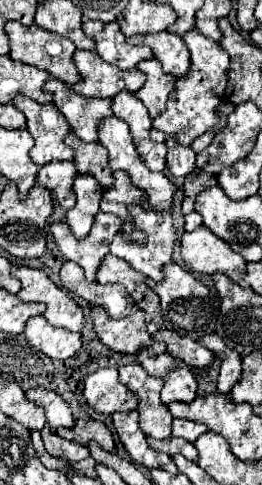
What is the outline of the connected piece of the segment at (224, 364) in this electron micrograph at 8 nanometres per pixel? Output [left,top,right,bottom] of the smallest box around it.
[198,334,242,394]

